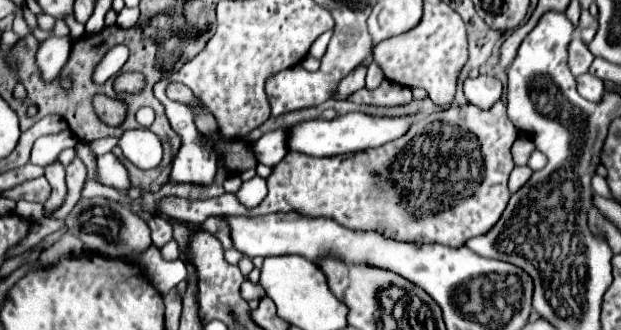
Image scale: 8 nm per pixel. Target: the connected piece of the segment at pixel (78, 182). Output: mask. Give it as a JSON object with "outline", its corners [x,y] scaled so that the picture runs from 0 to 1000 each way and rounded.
{"outline":[[[121,473],[119,488],[106,506],[106,561],[110,561],[110,597],[106,597],[106,615],[81,658],[87,664],[97,664],[97,658],[106,658],[116,627],[122,621],[122,609],[129,603],[129,579],[132,579],[132,561],[138,548],[138,500],[132,494],[132,482],[126,482]]]}

